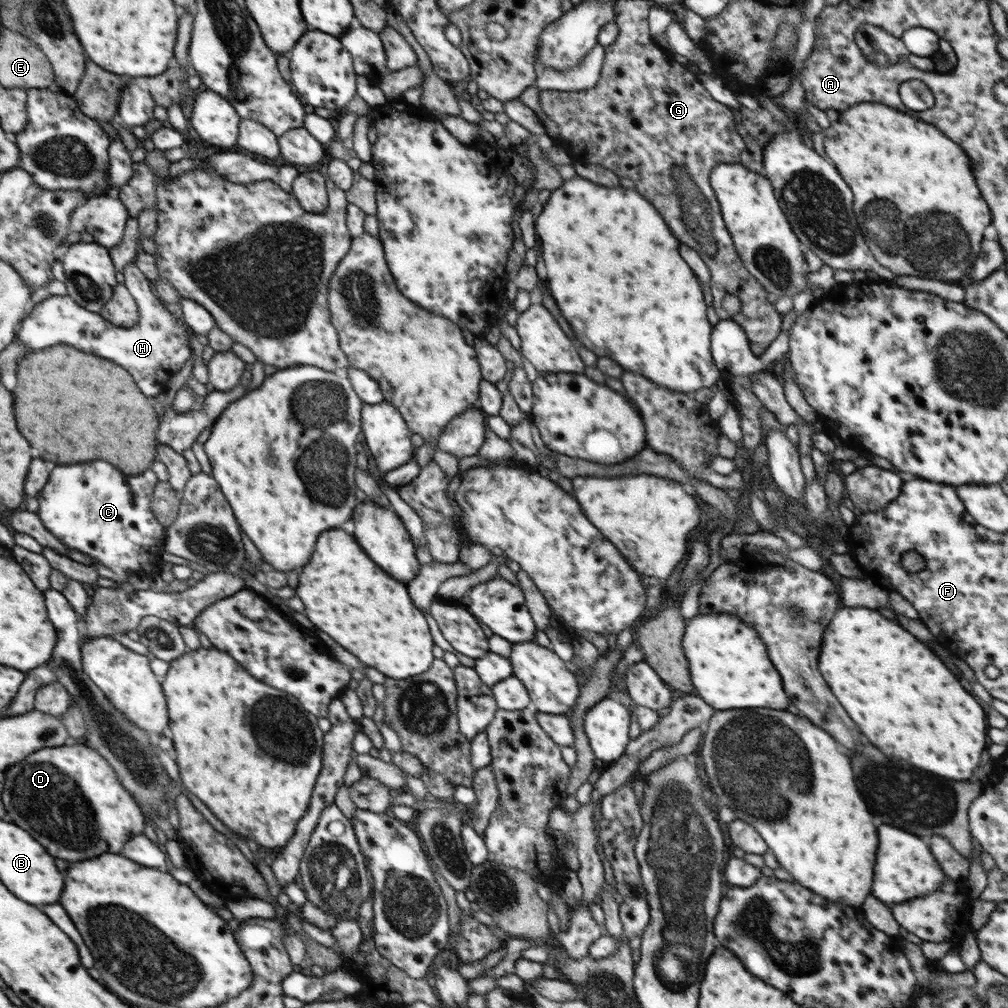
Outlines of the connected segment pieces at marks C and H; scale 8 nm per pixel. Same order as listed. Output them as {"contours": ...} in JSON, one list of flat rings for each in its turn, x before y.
{"contours":[[[104,460,56,466,37,496,39,509,36,513,42,524,60,539,60,542,93,558,91,566,98,571,99,576,110,578,117,584,125,584,134,574,157,573,158,567,163,563,161,552,165,546,166,528,158,522,153,512,150,512,150,496,154,494,158,481,159,478,152,469,131,476]],[[134,262,127,265,122,273,124,274,124,285,128,286,140,306,140,320,133,327,122,328,112,324,106,317,100,316,100,313,85,309,70,295,51,295,42,302,33,305,32,312,23,318,20,331,18,331,20,340,26,344,26,352,48,348,54,344,70,344,82,352,108,358,108,360,120,364,122,368,128,368,128,372,132,372,132,376,136,376,136,384,140,384,140,388,144,388,146,396,157,397,166,390,168,380,179,370,182,370,182,366,193,357,190,338,186,334,187,324,176,318,176,315,170,312,157,296,152,294,151,281,142,275]]]}

